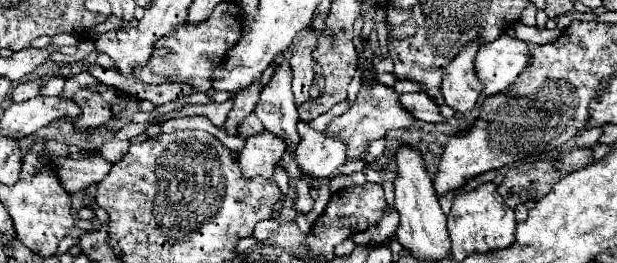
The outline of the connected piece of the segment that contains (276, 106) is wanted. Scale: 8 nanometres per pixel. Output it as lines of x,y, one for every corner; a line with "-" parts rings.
283,61
281,65
275,67
275,73
261,91
259,103
255,107
255,115
261,119
267,131
273,131
275,135
287,141
287,151
283,153
281,165
287,169
289,177
297,179
301,177
301,173
291,157
291,151
295,151
295,147
299,145
299,135
295,129
299,115
291,93
291,77
293,73
289,61

